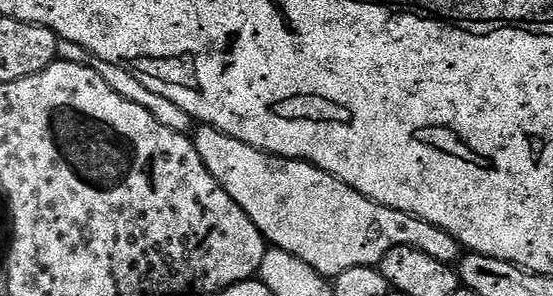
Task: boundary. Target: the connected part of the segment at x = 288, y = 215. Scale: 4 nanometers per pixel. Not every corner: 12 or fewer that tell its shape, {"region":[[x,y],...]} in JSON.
{"region":[[202,126],[218,185],[321,276],[408,246],[453,265],[444,230],[302,160]]}

